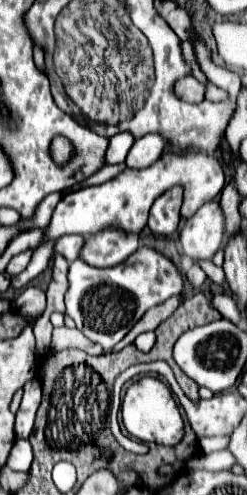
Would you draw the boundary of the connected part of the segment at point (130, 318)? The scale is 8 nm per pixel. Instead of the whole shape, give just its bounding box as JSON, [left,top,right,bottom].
[66,247,184,349]

